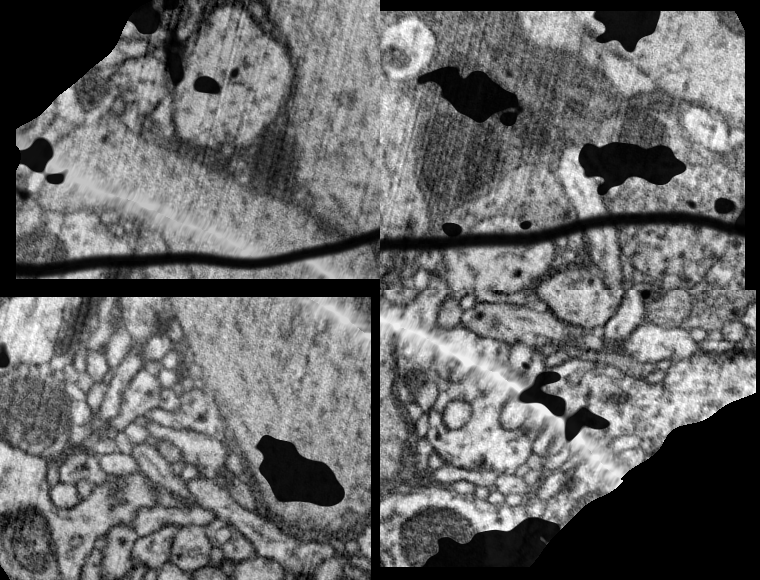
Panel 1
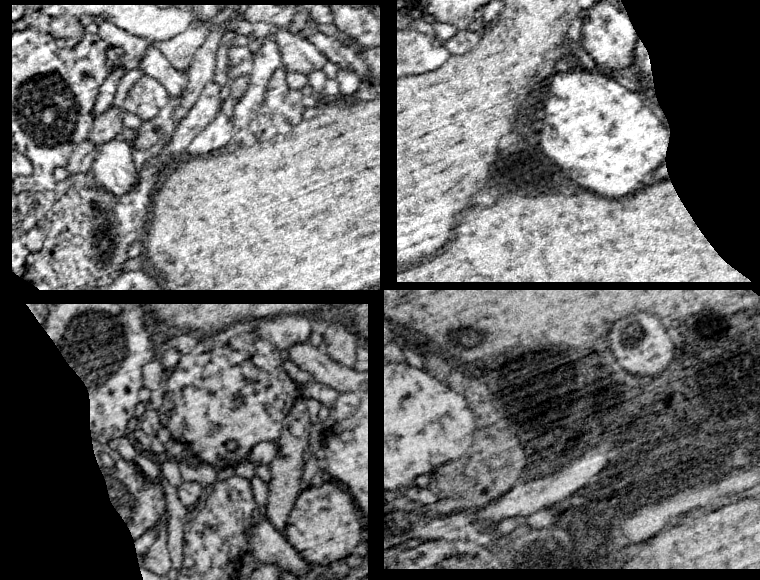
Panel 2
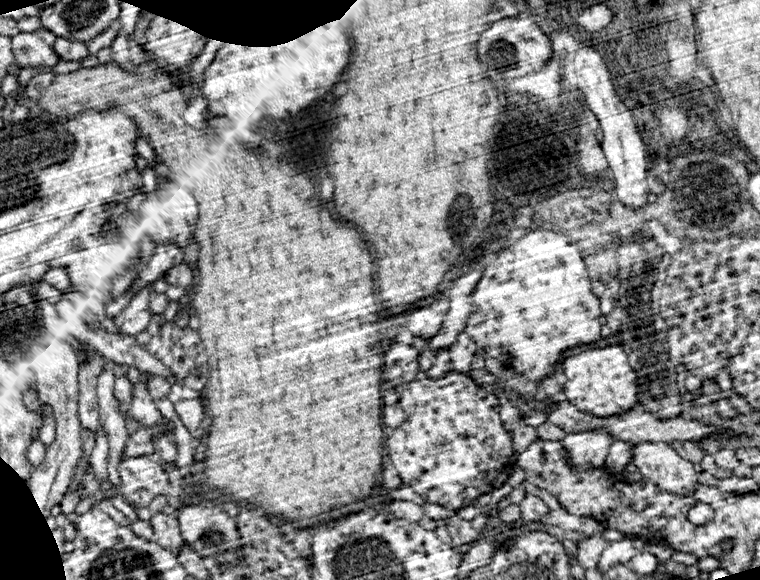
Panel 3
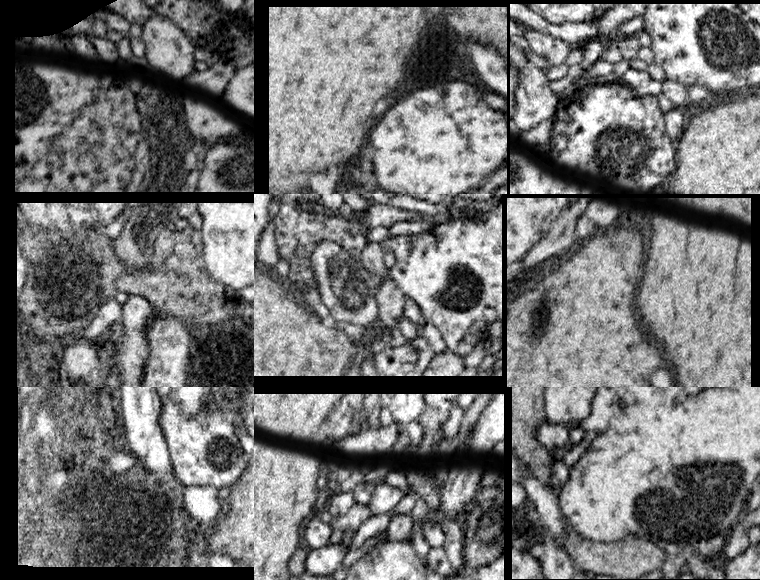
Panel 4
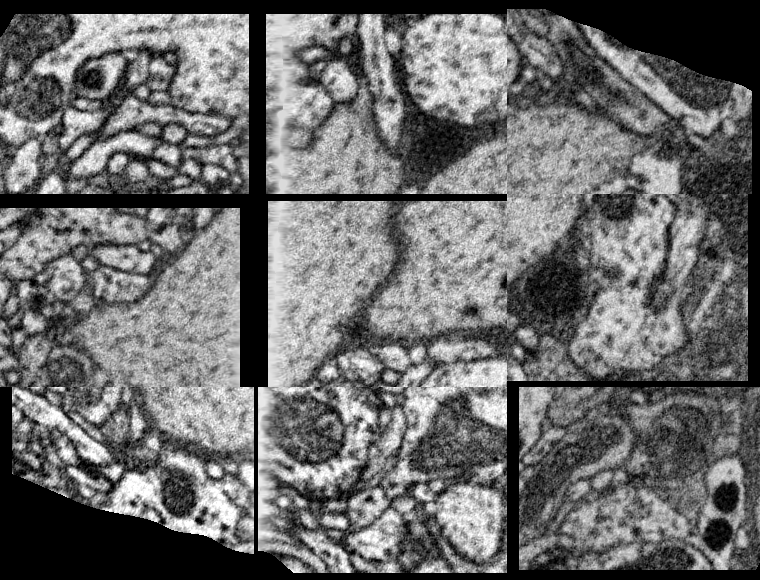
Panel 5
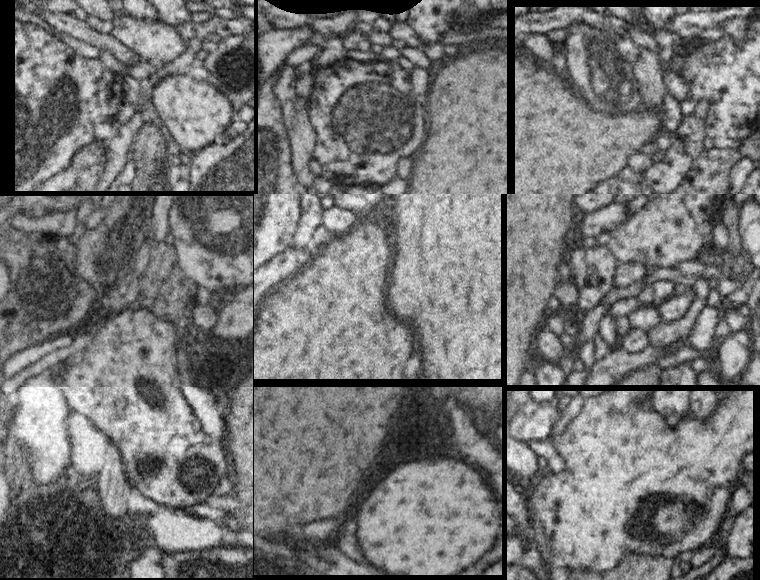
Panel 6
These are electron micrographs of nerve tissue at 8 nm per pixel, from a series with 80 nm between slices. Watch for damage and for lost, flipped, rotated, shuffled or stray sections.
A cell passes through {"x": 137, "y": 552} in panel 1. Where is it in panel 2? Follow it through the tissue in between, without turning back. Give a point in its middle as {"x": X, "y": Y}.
{"x": 155, "y": 64}

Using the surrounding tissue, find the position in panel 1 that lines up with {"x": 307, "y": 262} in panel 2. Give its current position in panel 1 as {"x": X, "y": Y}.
{"x": 350, "y": 376}

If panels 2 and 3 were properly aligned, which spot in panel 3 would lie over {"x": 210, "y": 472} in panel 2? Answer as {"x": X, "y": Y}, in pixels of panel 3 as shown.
{"x": 514, "y": 476}

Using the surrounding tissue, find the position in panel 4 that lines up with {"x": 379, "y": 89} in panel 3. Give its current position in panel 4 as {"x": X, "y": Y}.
{"x": 350, "y": 89}

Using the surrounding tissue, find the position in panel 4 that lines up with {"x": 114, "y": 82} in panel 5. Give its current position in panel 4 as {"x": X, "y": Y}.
{"x": 472, "y": 529}

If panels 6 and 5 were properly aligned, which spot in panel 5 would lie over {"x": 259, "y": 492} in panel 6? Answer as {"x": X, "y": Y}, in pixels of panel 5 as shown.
{"x": 574, "y": 167}

